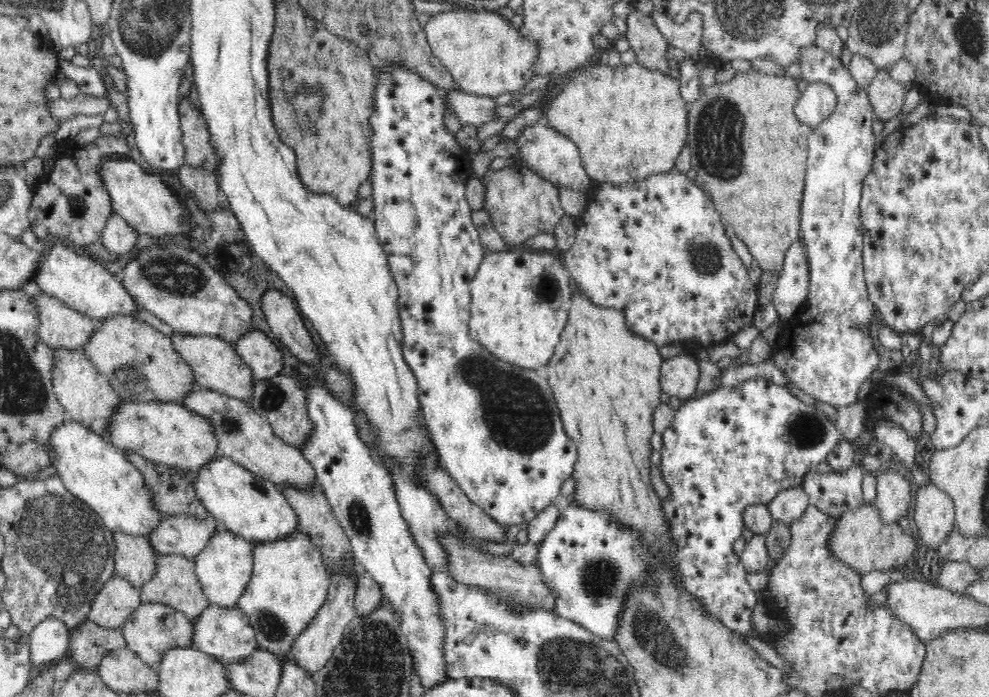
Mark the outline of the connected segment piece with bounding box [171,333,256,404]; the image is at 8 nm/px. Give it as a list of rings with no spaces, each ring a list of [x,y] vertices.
[[[176,334],[171,337],[175,350],[194,369],[196,385],[217,394],[250,404],[254,398],[256,381],[250,365],[245,363],[232,346],[217,337]]]

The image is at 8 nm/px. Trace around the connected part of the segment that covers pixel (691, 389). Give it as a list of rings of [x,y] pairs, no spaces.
[[[677,355],[663,361],[660,370],[662,392],[680,399],[695,398],[701,378],[700,362],[696,357]]]

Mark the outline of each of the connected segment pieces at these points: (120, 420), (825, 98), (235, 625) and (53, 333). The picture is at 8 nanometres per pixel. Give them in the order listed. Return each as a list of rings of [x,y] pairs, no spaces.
[[[123,402],[112,418],[108,440],[123,453],[136,450],[158,465],[200,472],[220,458],[220,439],[210,415],[196,413],[176,402]]]
[[[812,82],[798,98],[795,114],[800,122],[815,128],[833,114],[836,103],[836,95],[827,84]]]
[[[210,604],[198,618],[194,619],[194,622],[195,633],[192,640],[194,647],[212,654],[221,663],[238,663],[250,654],[261,650],[246,613],[238,606],[221,607]]]
[[[42,293],[33,296],[32,301],[39,308],[39,338],[53,350],[83,351],[97,333],[96,322],[71,310],[59,298]]]

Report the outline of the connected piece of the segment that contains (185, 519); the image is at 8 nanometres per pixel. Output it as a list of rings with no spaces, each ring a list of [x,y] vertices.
[[[184,513],[166,516],[147,538],[158,555],[176,554],[194,560],[219,529],[210,514],[202,518]]]

